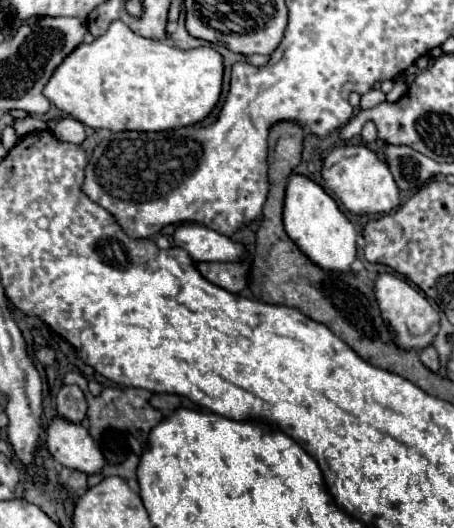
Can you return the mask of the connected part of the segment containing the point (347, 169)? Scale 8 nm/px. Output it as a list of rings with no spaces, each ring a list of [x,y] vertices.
[[[343,145],[335,147],[323,161],[321,175],[327,187],[341,199],[341,203],[353,213],[389,213],[401,203],[399,187],[385,161],[377,157],[365,145]]]

